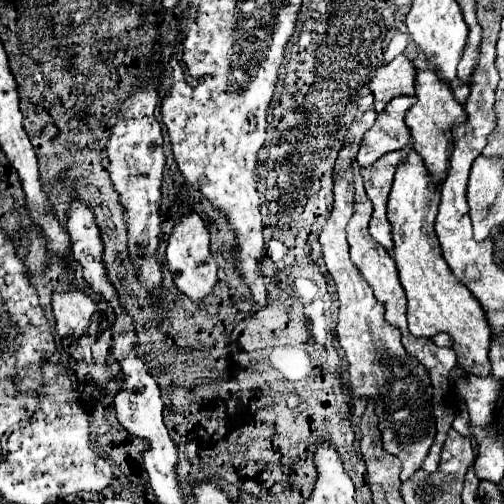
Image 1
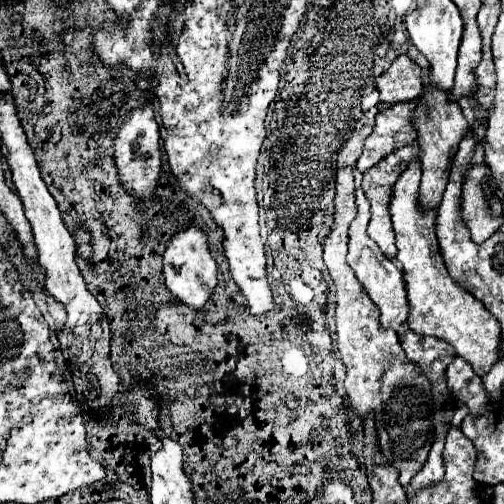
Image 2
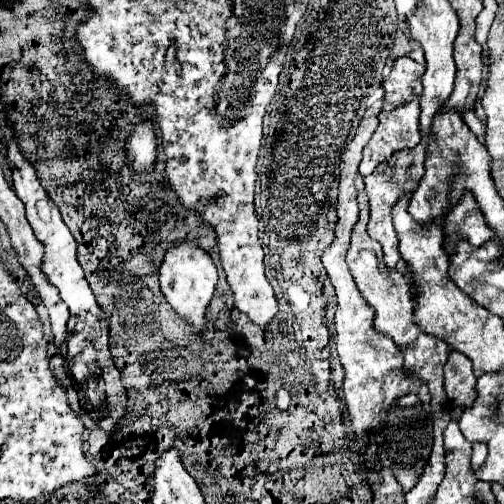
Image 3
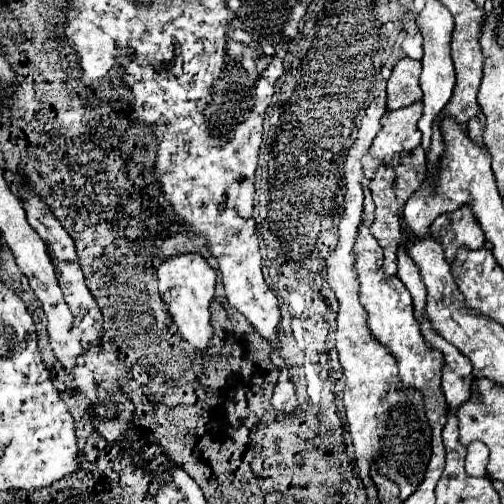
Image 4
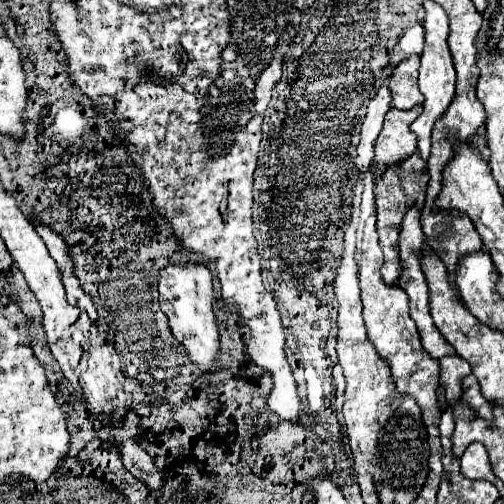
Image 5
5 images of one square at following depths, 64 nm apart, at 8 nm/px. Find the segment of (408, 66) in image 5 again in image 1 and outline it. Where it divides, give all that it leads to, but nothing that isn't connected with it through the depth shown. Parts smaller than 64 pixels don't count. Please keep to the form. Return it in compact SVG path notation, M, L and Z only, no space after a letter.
M396 56L390 64L384 64L376 70L376 76L370 80L370 90L374 92L374 110L380 112L392 98L414 96L416 94L416 68L404 56Z

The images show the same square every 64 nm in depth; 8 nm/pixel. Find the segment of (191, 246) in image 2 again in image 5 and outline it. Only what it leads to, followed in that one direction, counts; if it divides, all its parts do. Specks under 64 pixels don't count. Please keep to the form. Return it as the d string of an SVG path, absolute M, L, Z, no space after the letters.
M178 264L162 268L158 276L160 308L168 316L174 338L186 348L190 360L202 370L212 372L220 362L220 332L212 312L212 274L202 264Z

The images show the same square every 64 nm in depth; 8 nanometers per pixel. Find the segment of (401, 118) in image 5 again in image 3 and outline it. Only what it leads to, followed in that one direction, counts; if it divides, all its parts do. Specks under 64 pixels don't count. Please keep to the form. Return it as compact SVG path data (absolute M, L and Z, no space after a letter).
M420 98L396 110L380 112L378 118L380 126L376 128L372 140L364 148L360 174L368 176L380 162L388 160L394 152L414 148L422 138L418 118L420 118Z

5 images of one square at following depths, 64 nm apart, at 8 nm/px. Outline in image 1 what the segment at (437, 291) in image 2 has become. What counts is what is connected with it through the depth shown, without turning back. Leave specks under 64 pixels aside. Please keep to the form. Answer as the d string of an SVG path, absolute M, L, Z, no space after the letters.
M410 152L404 162L400 162L392 192L388 198L388 220L392 224L394 238L394 262L400 272L400 282L408 298L408 328L414 336L432 338L440 332L452 338L452 348L456 350L458 364L476 376L490 374L490 336L492 326L480 302L460 284L448 264L442 258L440 242L434 232L434 218L438 212L440 190L434 184L420 160L418 152Z

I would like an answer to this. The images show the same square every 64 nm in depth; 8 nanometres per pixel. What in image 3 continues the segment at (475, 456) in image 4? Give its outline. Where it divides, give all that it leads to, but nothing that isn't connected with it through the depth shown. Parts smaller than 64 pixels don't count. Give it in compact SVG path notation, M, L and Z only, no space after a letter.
M480 442L472 444L472 470L474 470L474 472L484 464L486 456L488 456L488 448L486 448L486 444L480 444Z

